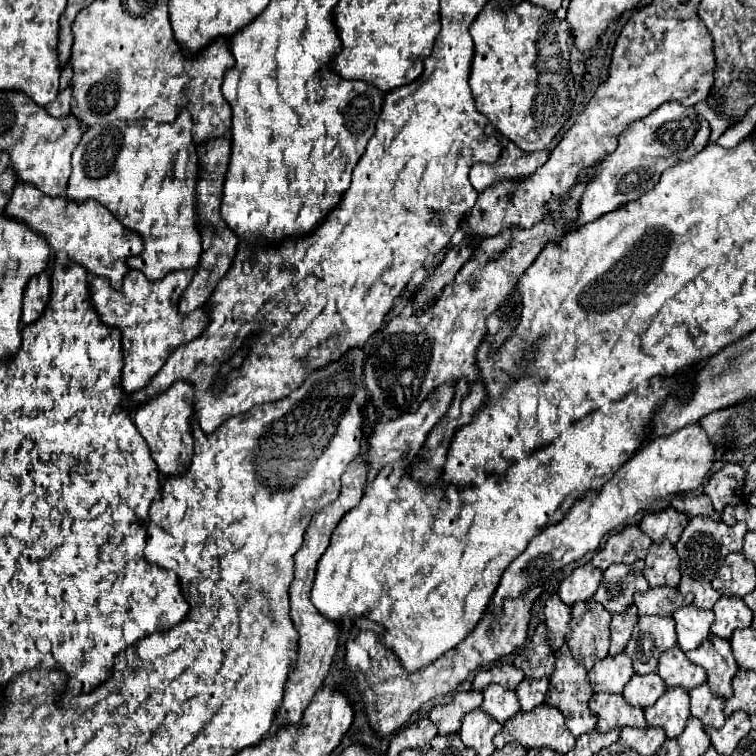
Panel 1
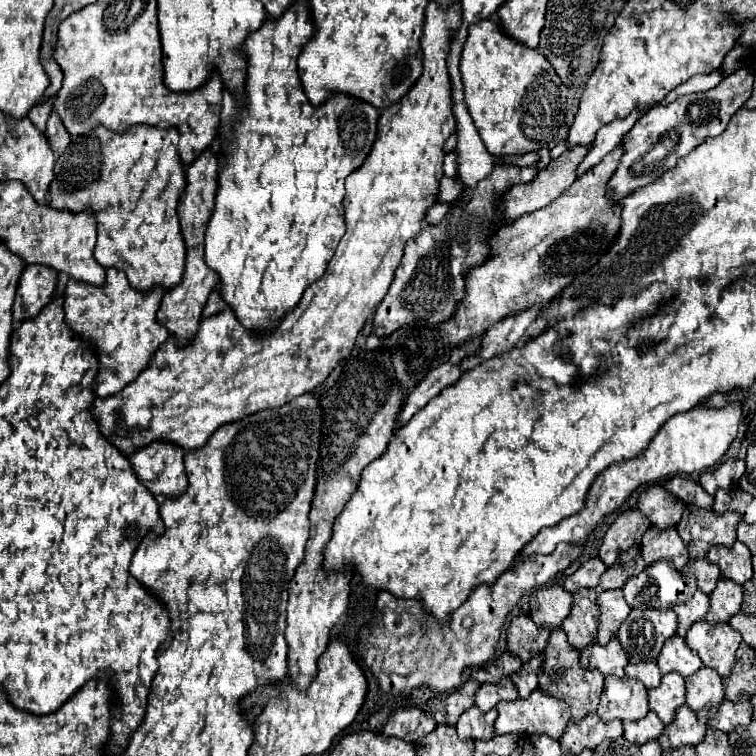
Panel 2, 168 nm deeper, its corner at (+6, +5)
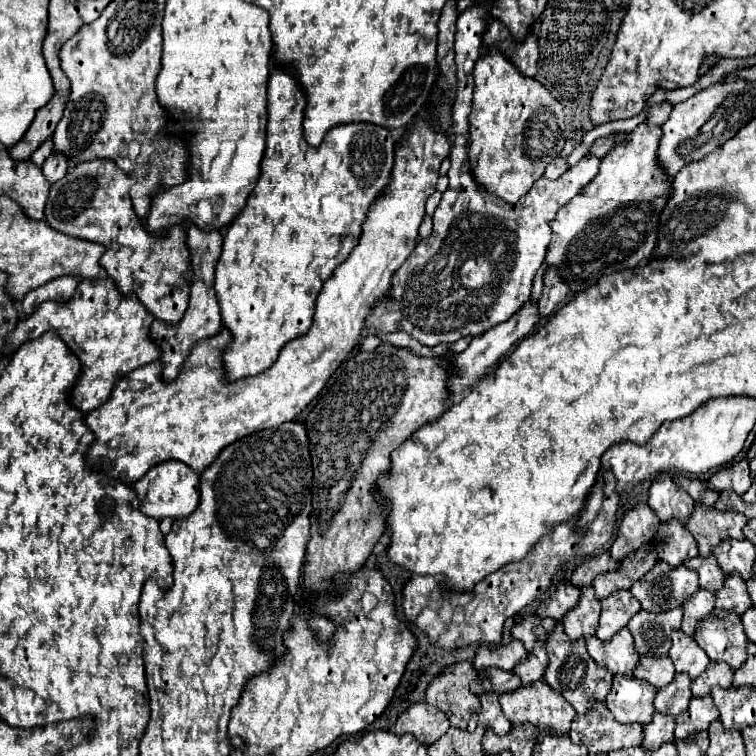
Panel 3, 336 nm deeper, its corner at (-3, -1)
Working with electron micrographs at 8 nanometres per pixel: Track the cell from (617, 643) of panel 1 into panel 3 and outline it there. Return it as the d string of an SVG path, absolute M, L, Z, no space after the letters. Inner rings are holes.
M618 590L612 596L600 600L600 604L602 604L602 616L600 626L596 630L596 636L600 640L610 640L630 622L630 618L636 612L640 612L638 600L628 590Z

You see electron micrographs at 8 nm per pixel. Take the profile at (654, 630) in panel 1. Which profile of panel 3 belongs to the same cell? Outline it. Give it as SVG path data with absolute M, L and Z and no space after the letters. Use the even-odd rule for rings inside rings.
M682 608L662 614L640 610L628 624L640 656L666 656L670 650L670 634L680 630Z

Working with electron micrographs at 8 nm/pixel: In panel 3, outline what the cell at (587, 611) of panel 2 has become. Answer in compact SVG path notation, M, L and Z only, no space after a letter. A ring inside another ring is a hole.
M584 586L578 606L572 608L572 612L568 612L562 622L564 632L568 634L570 640L582 640L586 636L596 636L598 618L600 618L600 602L594 594L594 588Z

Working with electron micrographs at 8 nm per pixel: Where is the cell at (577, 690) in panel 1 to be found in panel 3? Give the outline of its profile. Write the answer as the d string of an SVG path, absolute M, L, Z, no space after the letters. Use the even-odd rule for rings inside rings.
M556 624L554 632L548 636L546 642L546 652L550 658L550 664L544 672L544 680L556 690L560 692L572 706L574 710L582 716L582 712L590 712L590 702L592 700L606 700L606 694L610 692L610 684L612 684L612 674L598 666L586 652L586 642L584 640L576 640L570 642L570 638L566 636L562 624Z

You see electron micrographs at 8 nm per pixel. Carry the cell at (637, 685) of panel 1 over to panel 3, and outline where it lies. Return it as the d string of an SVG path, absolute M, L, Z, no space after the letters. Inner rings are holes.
M644 656L644 658L640 658L640 664L636 666L634 676L650 682L656 688L664 688L676 676L676 670L668 656L660 656L660 658Z

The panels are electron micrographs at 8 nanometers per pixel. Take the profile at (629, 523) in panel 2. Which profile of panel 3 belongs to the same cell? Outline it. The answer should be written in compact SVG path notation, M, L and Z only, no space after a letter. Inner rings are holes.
M640 504L624 514L624 520L618 528L618 536L610 548L610 556L614 560L624 560L630 552L646 546L654 540L658 532L658 516L650 510L648 504Z

